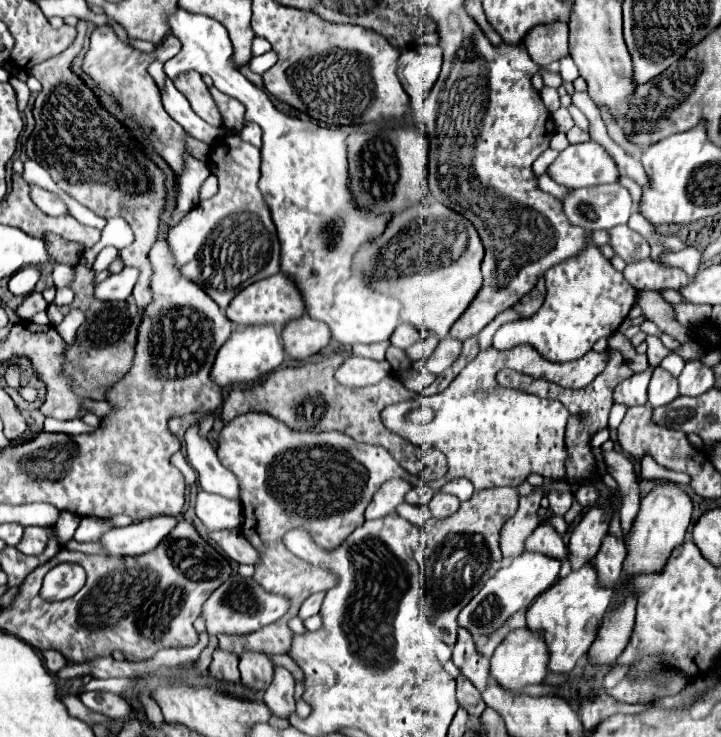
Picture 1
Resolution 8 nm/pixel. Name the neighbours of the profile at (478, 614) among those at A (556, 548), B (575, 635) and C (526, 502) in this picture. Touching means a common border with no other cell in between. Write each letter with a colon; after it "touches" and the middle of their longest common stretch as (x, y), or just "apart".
A: touches (544, 554)
B: touches (543, 592)
C: touches (515, 557)

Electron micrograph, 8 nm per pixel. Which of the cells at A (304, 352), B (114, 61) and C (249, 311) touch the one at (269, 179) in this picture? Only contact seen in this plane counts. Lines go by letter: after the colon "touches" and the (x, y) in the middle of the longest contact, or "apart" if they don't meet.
A: touches (322, 322)
B: touches (179, 50)
C: touches (296, 287)

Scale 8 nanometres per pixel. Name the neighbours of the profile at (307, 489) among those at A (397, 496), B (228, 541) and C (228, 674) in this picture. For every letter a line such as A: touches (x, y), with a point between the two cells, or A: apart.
A: touches (385, 481)
B: touches (252, 546)
C: touches (228, 651)

